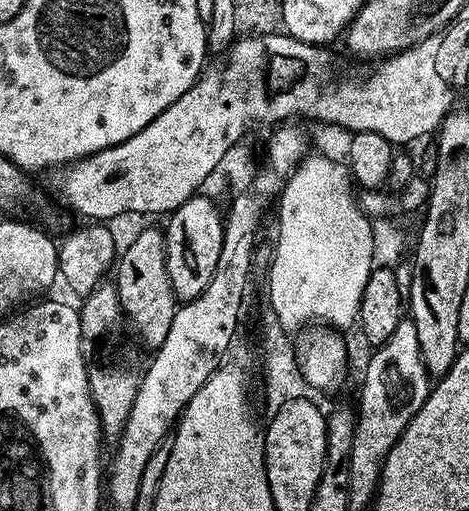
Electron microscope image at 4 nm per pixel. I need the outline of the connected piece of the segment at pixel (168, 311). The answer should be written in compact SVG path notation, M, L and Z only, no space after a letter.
M144 227L138 238L124 252L119 253L114 265L115 276L114 287L120 305L139 343L149 350L160 348L162 342L166 342L166 334L170 334L170 325L174 323L178 301L170 286L170 274L166 274L164 234L159 227Z

